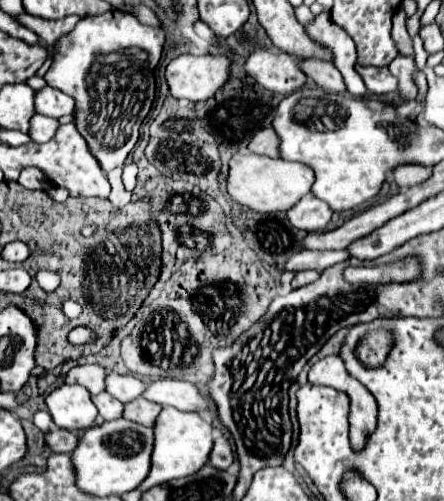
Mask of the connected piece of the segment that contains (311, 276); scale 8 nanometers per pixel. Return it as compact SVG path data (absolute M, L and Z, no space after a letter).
M306 270L306 271L297 273L291 285L294 289L296 289L316 281L319 277L320 275L316 271Z

